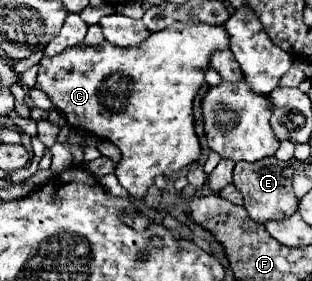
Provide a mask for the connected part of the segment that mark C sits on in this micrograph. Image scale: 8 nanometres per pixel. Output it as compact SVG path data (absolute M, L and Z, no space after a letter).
M174 22L170 28L150 34L150 38L144 40L140 48L120 48L104 40L94 48L74 46L58 56L42 58L36 88L52 100L52 104L64 114L72 128L94 132L96 136L110 140L122 152L114 174L132 198L142 200L154 182L154 176L170 176L172 172L198 160L200 142L194 134L192 102L204 82L210 54L222 48L226 50L228 42L230 40L224 32L224 26Z

